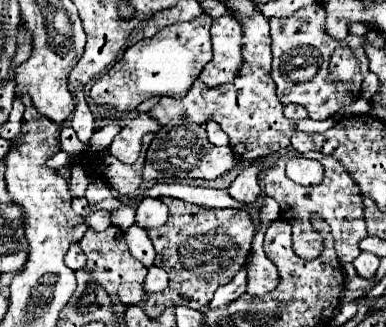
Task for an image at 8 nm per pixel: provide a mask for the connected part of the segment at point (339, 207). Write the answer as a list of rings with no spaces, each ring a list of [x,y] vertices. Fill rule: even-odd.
[[[291,149],[285,155],[281,155],[267,171],[265,171],[265,179],[263,179],[263,193],[267,197],[273,197],[279,207],[281,207],[281,217],[292,227],[293,251],[297,253],[297,257],[311,261],[317,259],[323,251],[323,237],[311,227],[311,213],[321,215],[329,225],[331,225],[331,233],[335,237],[335,251],[341,263],[351,263],[355,257],[359,257],[361,249],[359,249],[359,241],[367,235],[365,229],[365,219],[363,219],[363,197],[359,187],[355,185],[353,177],[347,173],[347,169],[331,155],[323,155],[323,153],[315,153],[309,151],[305,153],[305,157],[309,159],[317,159],[323,169],[323,181],[315,187],[303,187],[297,185],[295,181],[287,179],[285,175],[285,161],[295,157],[297,153]]]

